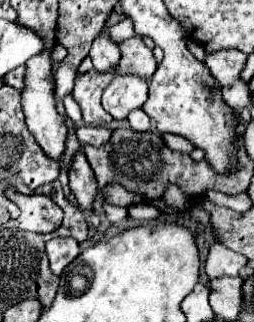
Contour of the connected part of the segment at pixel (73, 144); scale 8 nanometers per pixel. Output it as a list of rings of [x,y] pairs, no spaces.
[[[65,116],[66,126],[68,129],[68,135],[67,135],[67,141],[66,141],[66,149],[64,152],[64,160],[61,164],[61,167],[65,170],[70,169],[70,165],[74,156],[74,153],[76,153],[80,148],[80,142],[75,134],[75,129],[73,128],[73,122],[72,120]]]

